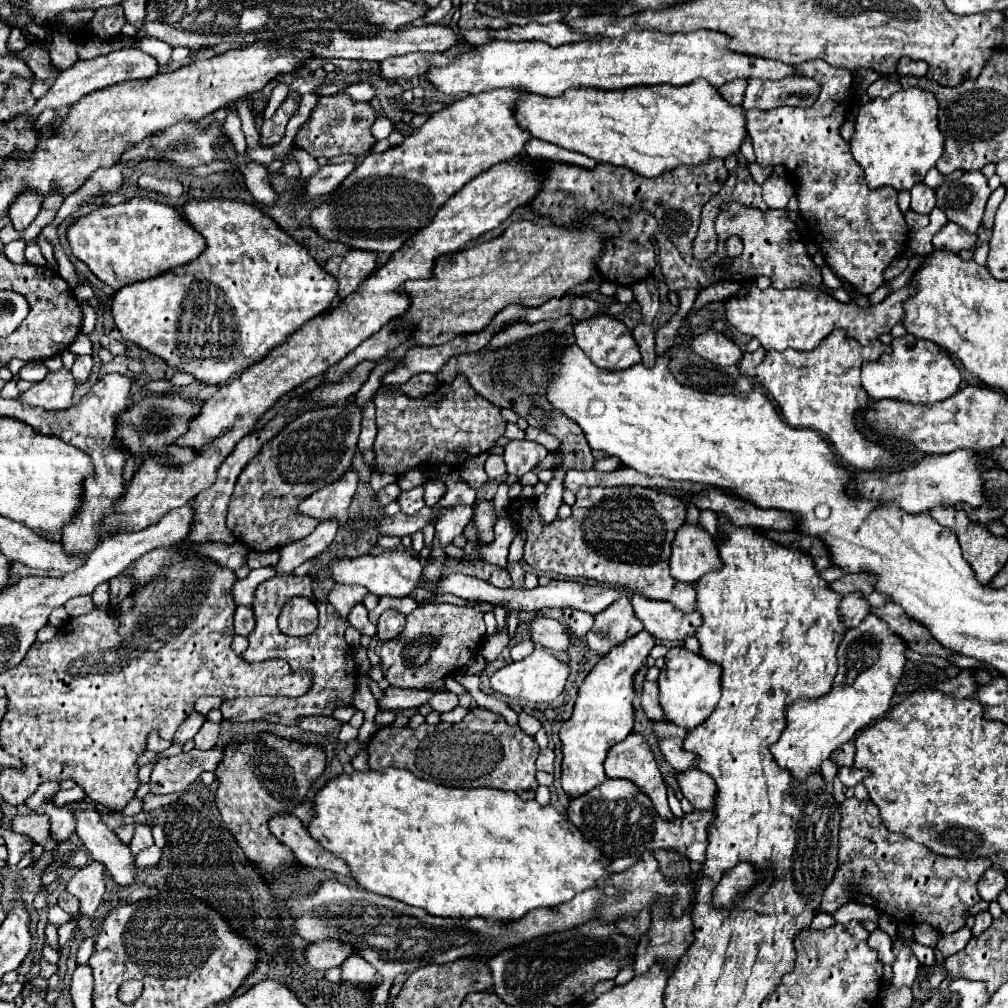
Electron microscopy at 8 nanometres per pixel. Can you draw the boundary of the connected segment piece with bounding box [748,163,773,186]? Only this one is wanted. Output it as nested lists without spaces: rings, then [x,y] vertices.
[[[758,163],[756,164],[748,164],[748,170],[752,176],[752,178],[754,178],[754,180],[761,186],[764,181],[766,180],[766,178],[769,176],[770,171],[773,170],[772,166],[768,166],[768,167],[761,167]]]

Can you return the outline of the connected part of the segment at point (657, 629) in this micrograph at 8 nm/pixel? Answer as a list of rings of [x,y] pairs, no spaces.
[[[634,594],[630,596],[630,604],[636,618],[644,624],[644,630],[648,630],[656,640],[684,640],[686,636],[694,636],[696,628],[702,624],[700,612],[686,614],[672,602],[650,600]]]

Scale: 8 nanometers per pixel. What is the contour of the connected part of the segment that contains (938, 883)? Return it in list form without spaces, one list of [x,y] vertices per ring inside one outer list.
[[[846,798],[840,806],[840,852],[838,870],[832,884],[822,894],[822,912],[832,914],[846,900],[856,900],[878,908],[894,920],[912,924],[930,924],[940,936],[952,934],[964,926],[968,910],[980,902],[978,882],[992,866],[988,858],[960,860],[940,856],[924,844],[906,836],[888,832],[878,816],[878,808],[866,800]]]

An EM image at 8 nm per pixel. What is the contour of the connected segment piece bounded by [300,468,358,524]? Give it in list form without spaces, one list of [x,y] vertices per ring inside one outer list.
[[[350,468],[338,480],[326,484],[324,488],[308,496],[308,500],[300,504],[300,512],[316,516],[318,520],[330,520],[336,516],[340,524],[346,524],[348,506],[356,492],[356,484],[358,484],[358,472]]]

